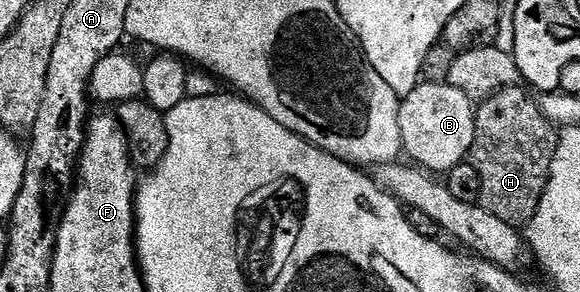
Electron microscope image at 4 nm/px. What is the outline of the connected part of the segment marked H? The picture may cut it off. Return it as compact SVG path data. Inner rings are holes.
M519 85L503 87L475 107L475 136L469 156L479 175L479 206L517 229L530 223L537 213L559 144L556 124L547 120L530 94Z

